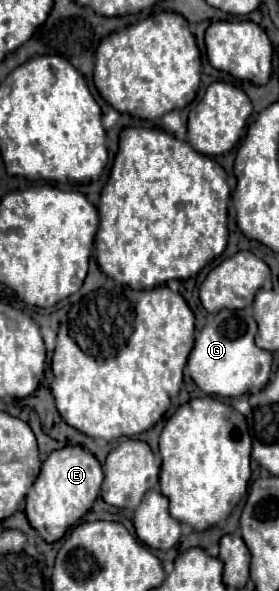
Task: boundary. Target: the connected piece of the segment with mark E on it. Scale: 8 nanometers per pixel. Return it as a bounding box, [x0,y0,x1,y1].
[25,446,103,544]

